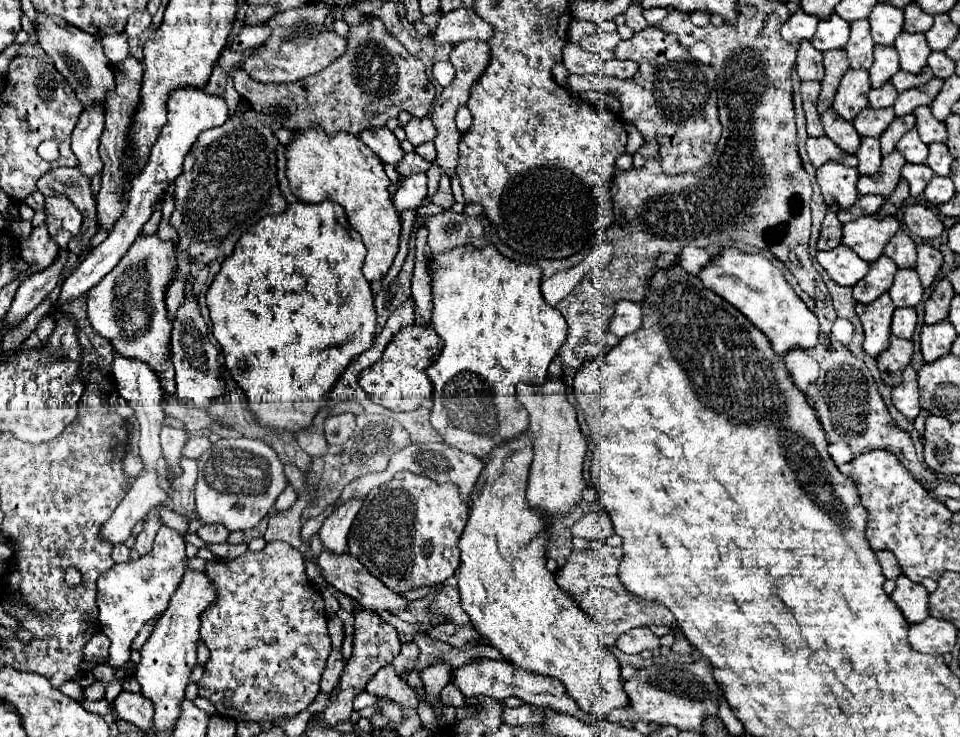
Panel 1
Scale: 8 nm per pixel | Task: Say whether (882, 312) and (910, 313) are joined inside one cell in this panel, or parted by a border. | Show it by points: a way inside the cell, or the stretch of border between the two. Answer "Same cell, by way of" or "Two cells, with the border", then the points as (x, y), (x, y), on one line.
Two cells, with the border (893, 335), (891, 331), (891, 325), (895, 307)

